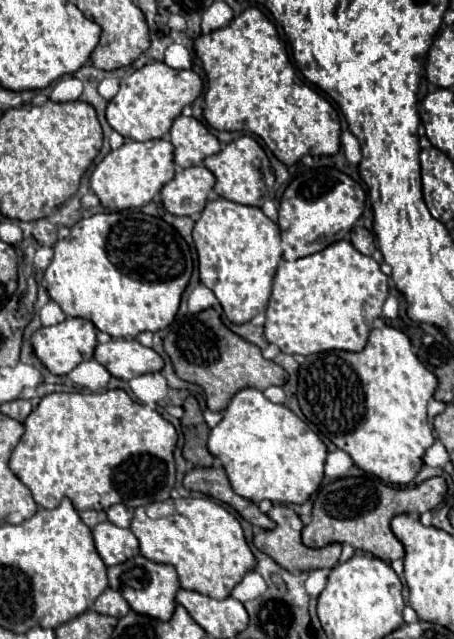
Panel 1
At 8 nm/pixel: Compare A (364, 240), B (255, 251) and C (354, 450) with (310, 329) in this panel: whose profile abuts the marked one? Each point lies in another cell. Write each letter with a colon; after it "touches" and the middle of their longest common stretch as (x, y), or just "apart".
A: touches (358, 250)
B: touches (271, 287)
C: touches (343, 349)

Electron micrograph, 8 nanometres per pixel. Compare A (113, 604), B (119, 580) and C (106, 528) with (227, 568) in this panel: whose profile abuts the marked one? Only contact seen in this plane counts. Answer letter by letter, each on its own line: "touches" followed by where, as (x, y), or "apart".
A: apart
B: touches (163, 563)
C: touches (136, 539)

